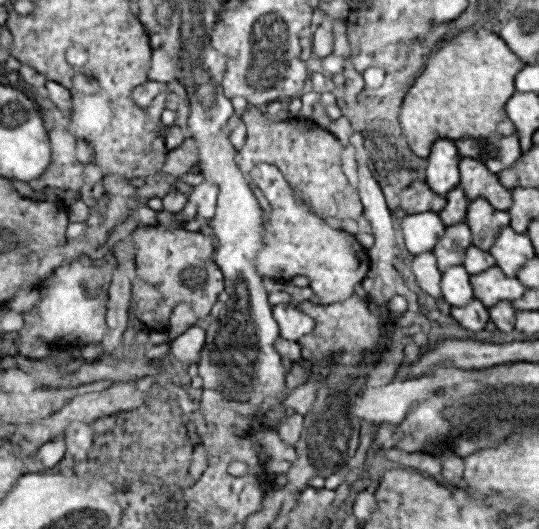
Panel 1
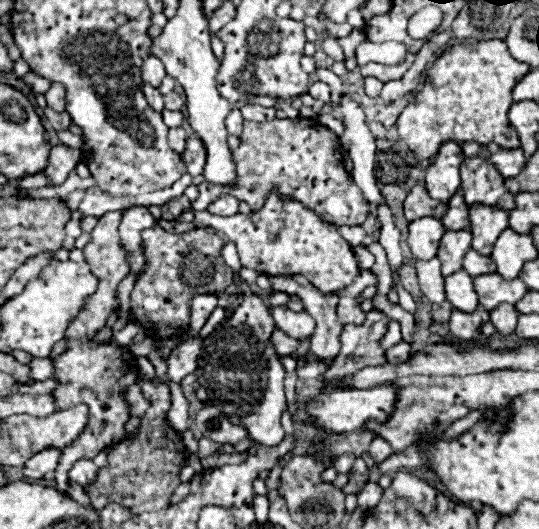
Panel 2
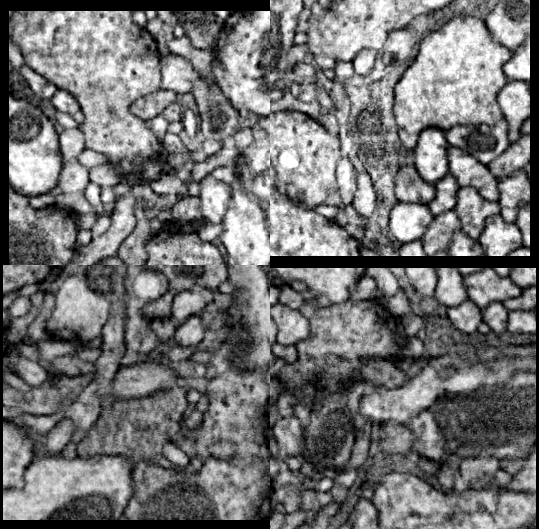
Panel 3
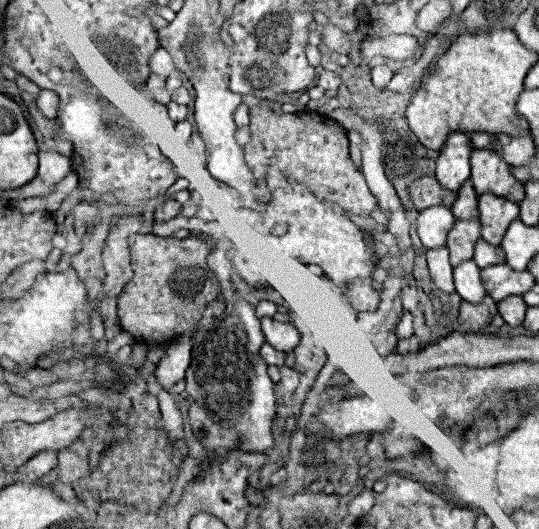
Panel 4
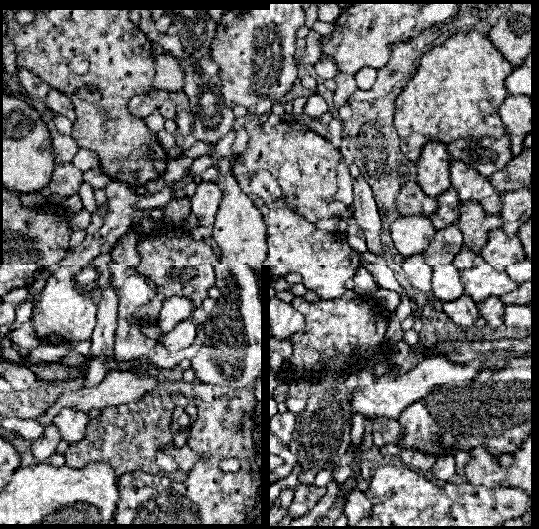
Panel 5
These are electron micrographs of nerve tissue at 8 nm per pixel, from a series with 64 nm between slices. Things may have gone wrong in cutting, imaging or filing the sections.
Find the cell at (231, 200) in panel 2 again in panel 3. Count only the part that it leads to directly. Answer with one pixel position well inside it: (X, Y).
(216, 195)

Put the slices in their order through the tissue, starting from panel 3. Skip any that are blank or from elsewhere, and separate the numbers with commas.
3, 5, 1, 4, 2

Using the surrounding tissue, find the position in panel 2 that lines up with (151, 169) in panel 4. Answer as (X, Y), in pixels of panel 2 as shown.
(158, 163)

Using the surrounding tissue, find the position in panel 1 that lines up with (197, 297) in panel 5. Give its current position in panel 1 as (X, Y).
(206, 302)

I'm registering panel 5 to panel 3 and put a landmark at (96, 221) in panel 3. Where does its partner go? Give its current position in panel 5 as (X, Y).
(90, 220)

